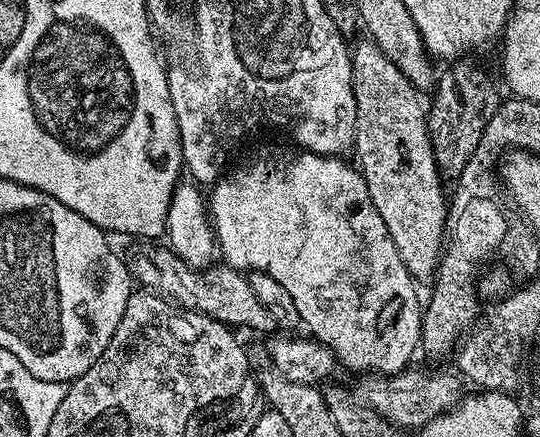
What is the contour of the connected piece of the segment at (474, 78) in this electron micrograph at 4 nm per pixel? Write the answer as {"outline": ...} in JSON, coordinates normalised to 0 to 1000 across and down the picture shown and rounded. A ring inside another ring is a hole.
{"outline":[[[844,140],[833,149],[835,160],[811,172],[802,206],[806,220],[789,259],[789,288],[811,382],[835,398],[848,398],[865,375],[887,332],[902,279],[928,236],[928,217],[896,160],[869,140]]]}

